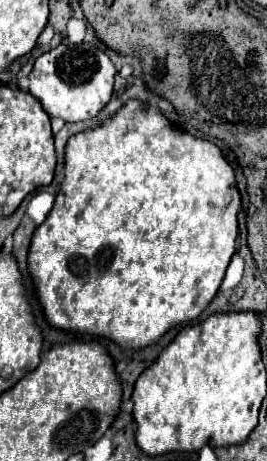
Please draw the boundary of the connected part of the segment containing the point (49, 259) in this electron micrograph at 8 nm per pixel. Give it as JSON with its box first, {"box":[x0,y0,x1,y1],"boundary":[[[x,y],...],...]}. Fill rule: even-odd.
{"box":[28,102,240,350],"boundary":[[[128,102],[124,110],[120,110],[108,124],[102,124],[94,130],[80,132],[72,136],[66,144],[66,162],[64,162],[64,182],[60,184],[60,192],[56,194],[54,208],[50,210],[48,218],[36,228],[28,252],[28,272],[32,276],[38,302],[42,306],[44,318],[52,328],[70,330],[90,336],[102,336],[112,340],[124,350],[136,350],[156,344],[170,328],[196,320],[202,310],[210,304],[216,296],[224,272],[230,264],[230,258],[236,252],[236,238],[238,238],[238,212],[240,212],[240,192],[236,188],[234,170],[222,158],[222,152],[216,144],[208,140],[194,138],[190,134],[178,132],[172,128],[168,118],[154,106],[144,106],[142,102]]]}

